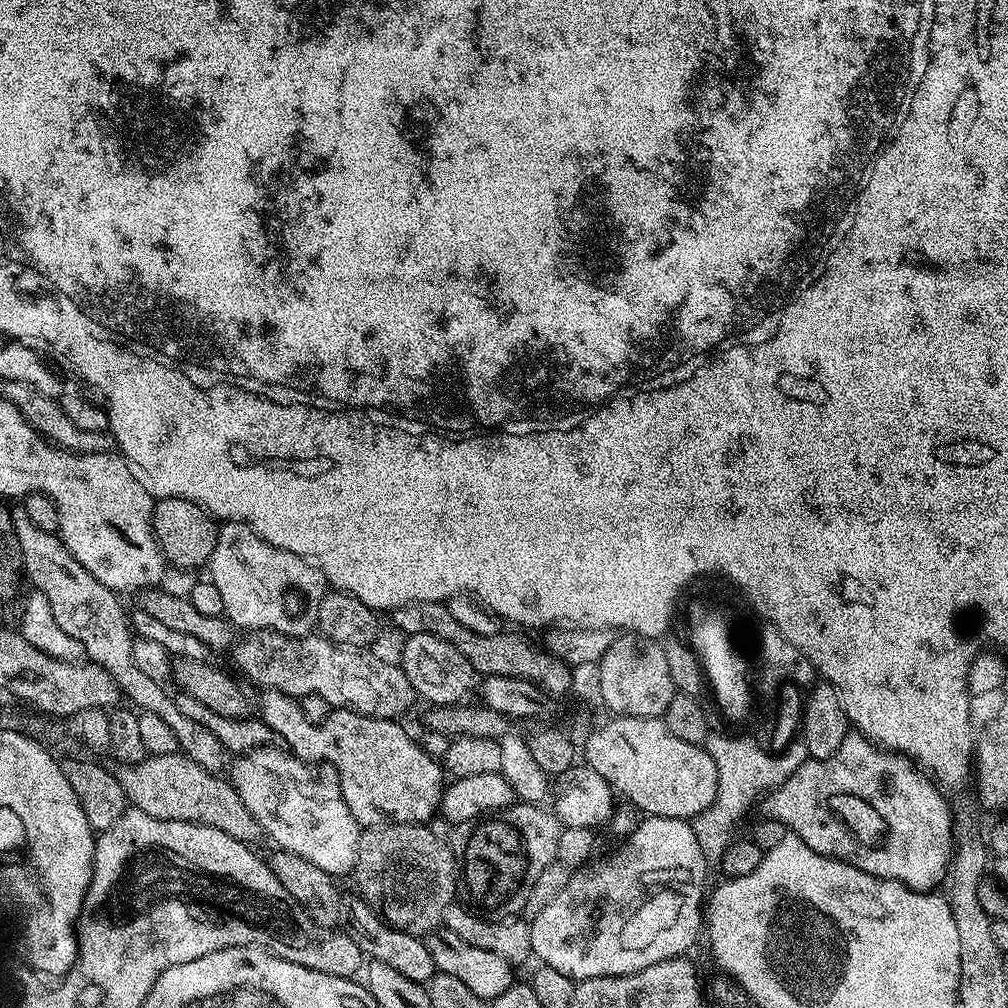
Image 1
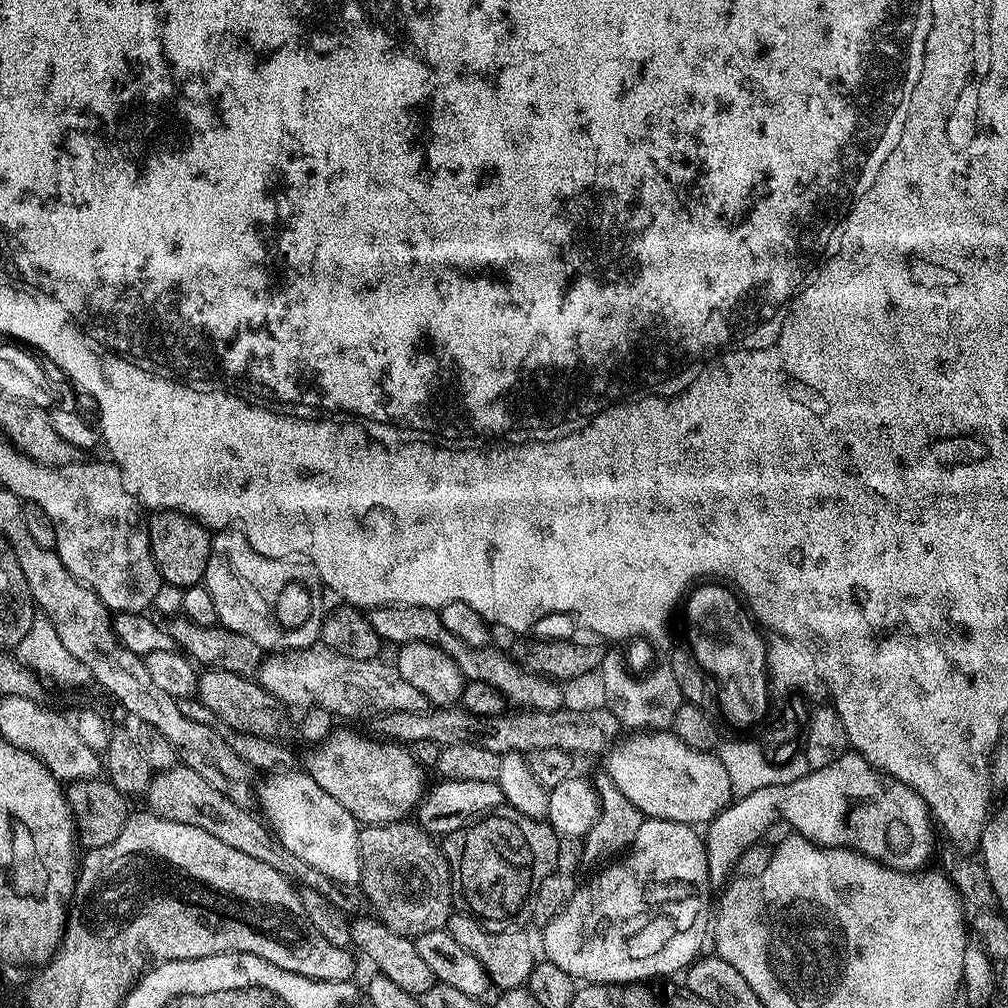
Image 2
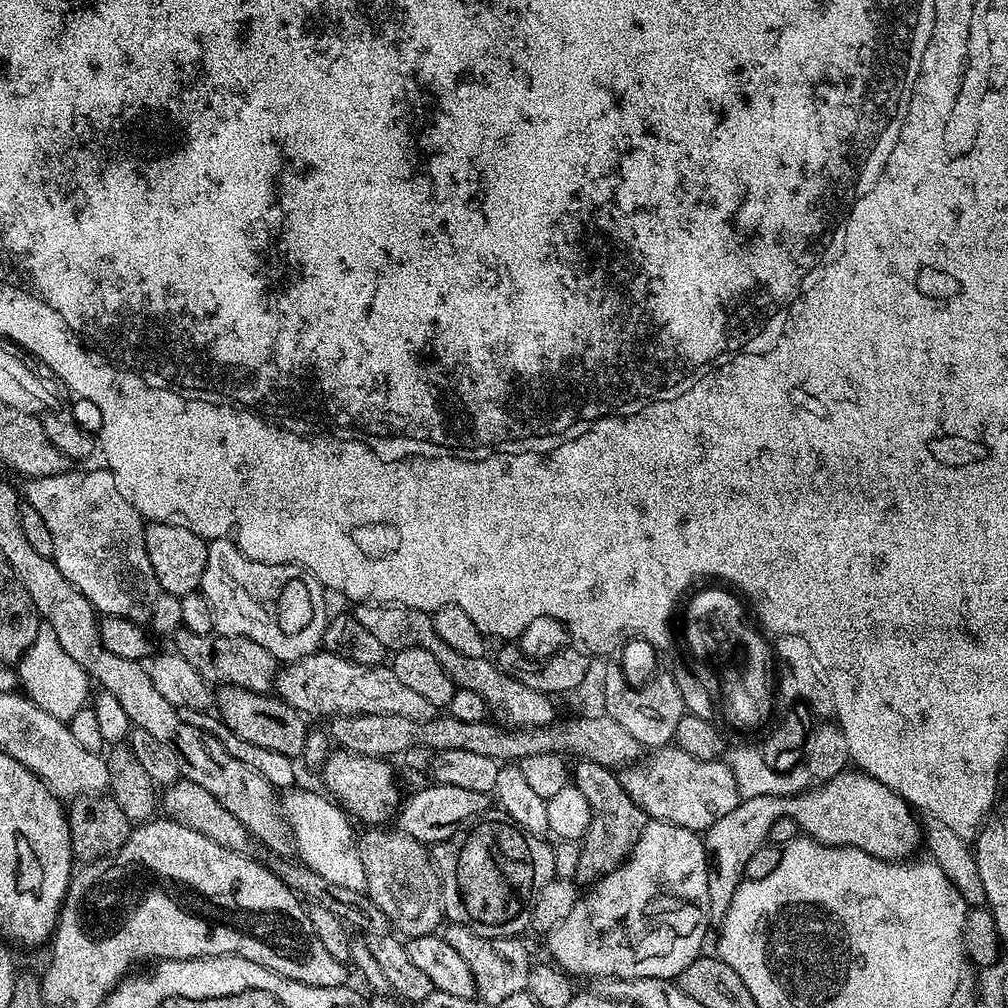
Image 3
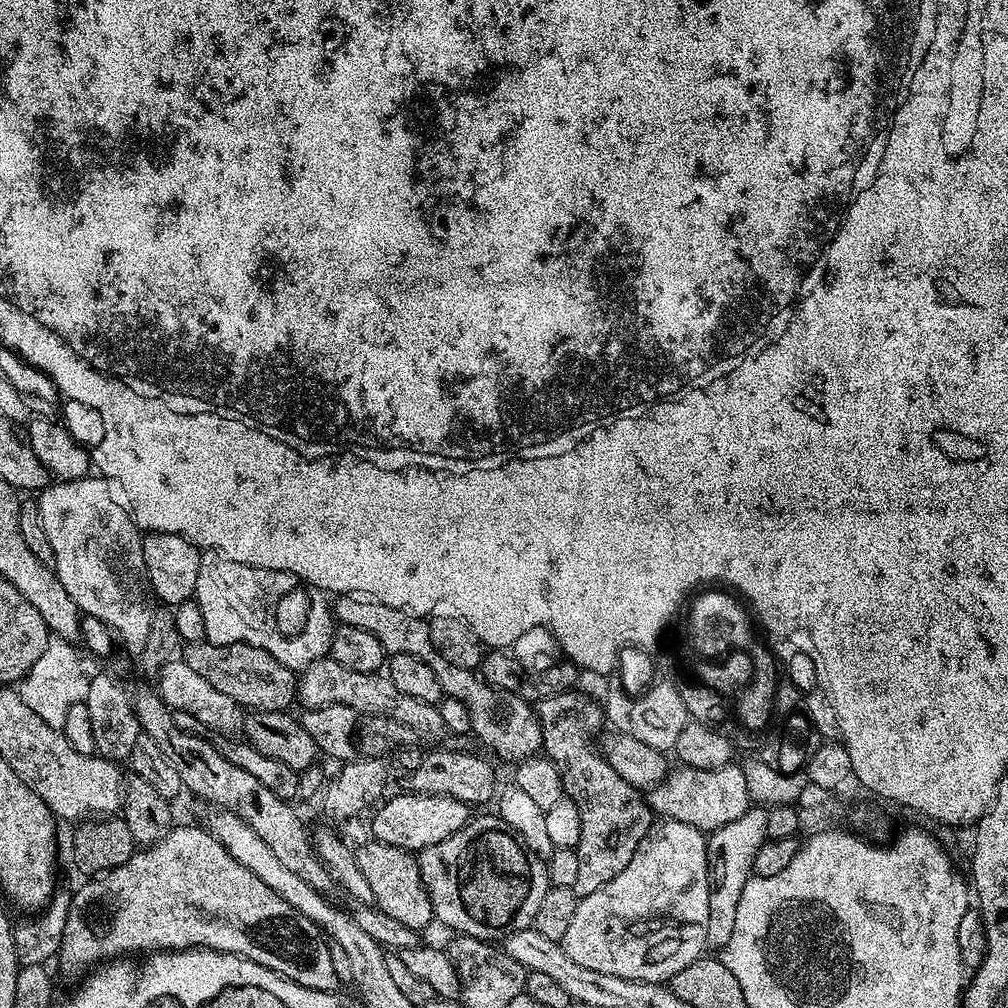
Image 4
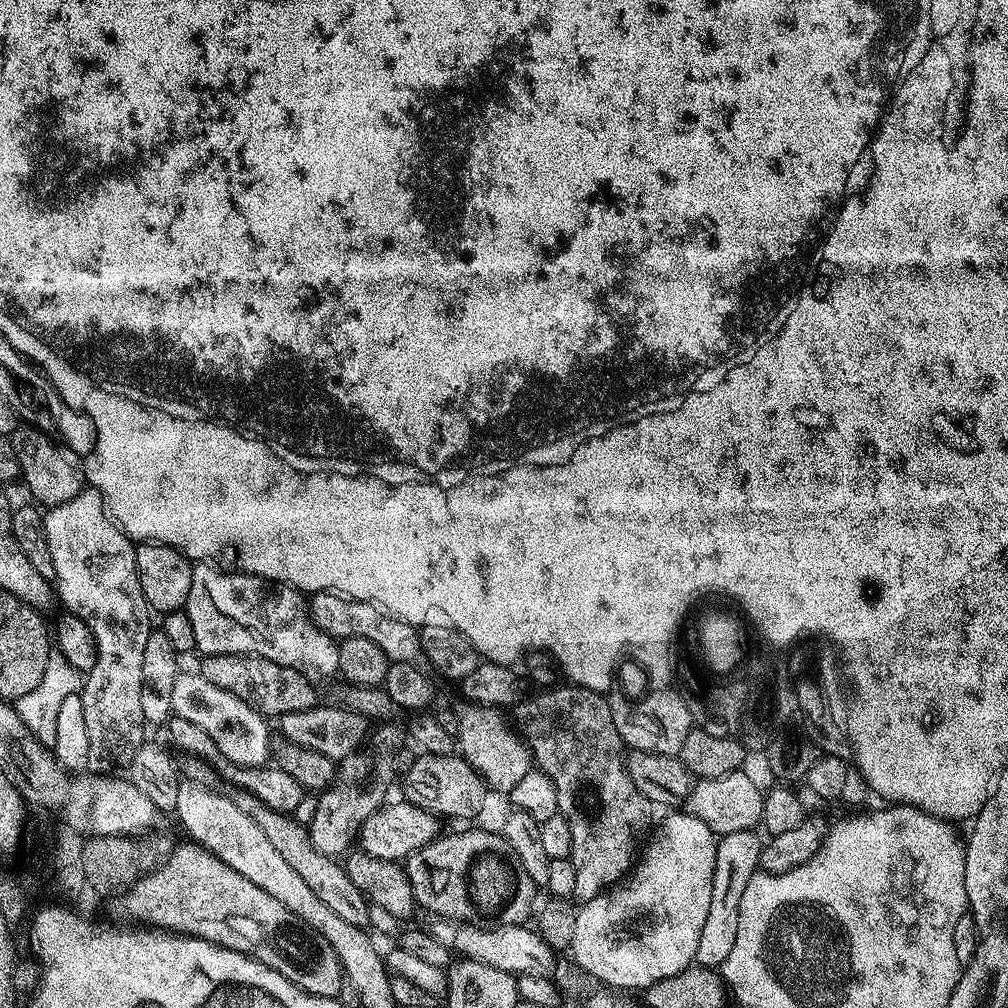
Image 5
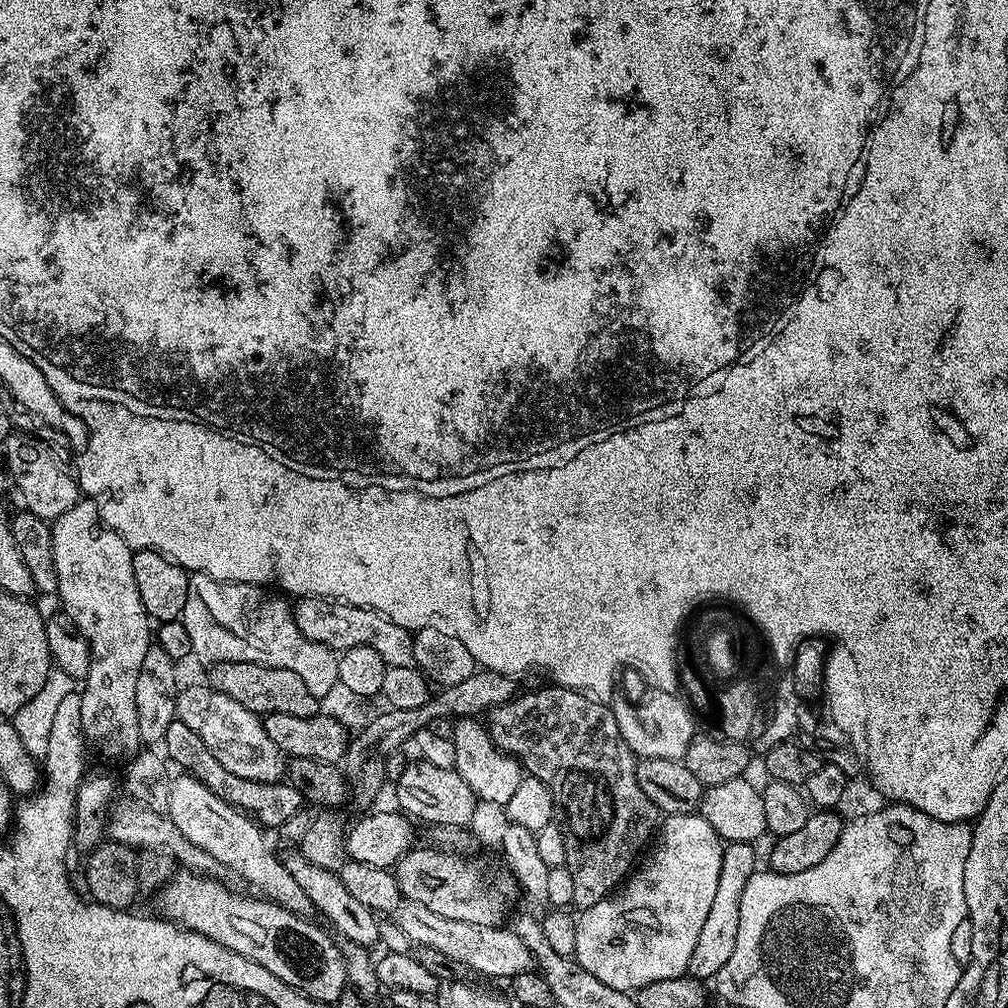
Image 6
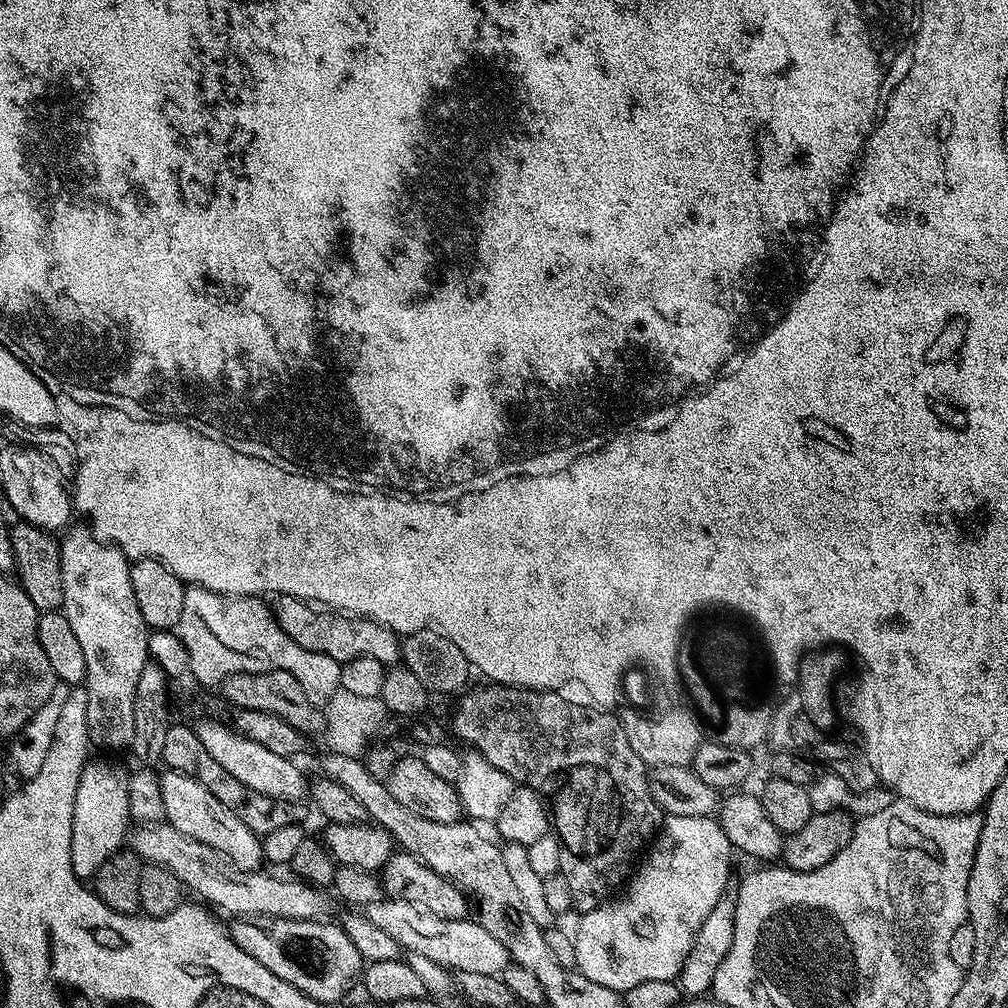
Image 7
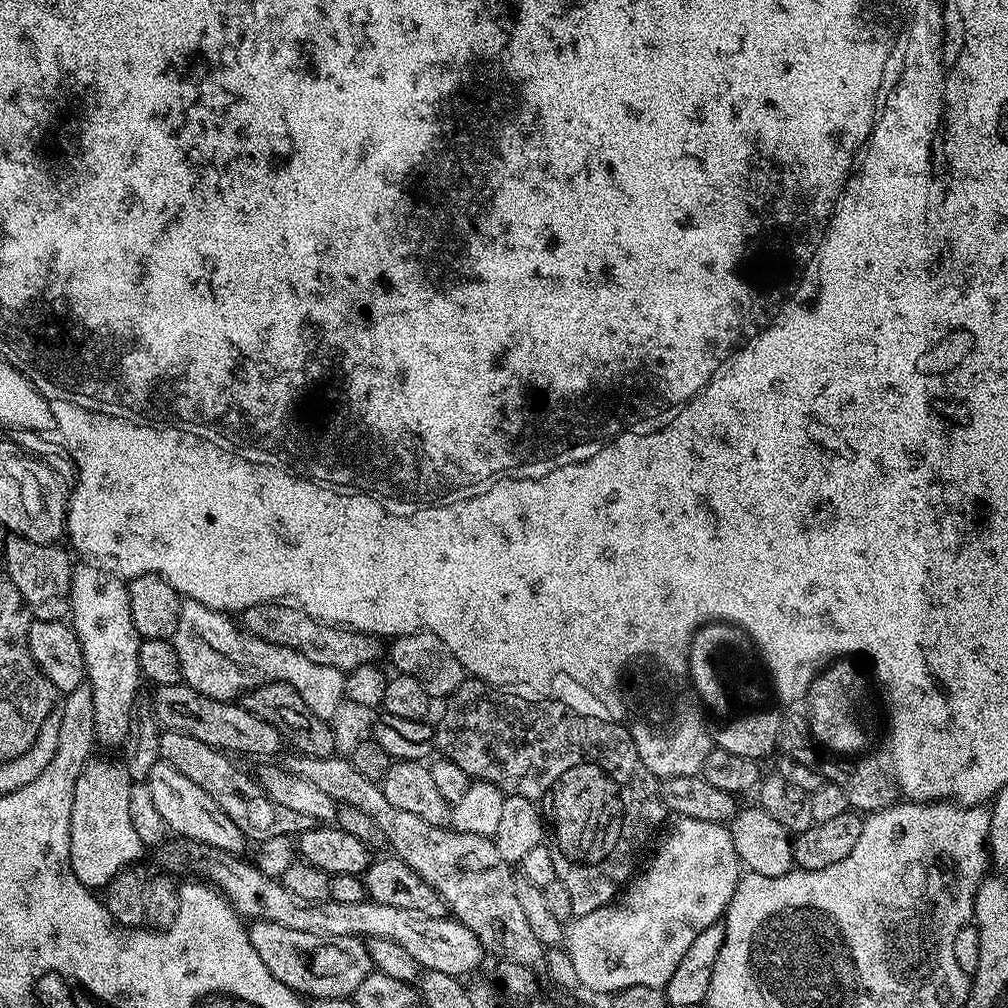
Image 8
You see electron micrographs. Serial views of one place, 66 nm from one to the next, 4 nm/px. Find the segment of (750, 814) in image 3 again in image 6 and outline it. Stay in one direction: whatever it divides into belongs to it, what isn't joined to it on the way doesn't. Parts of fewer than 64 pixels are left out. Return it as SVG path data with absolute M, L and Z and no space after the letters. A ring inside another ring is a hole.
M729 843L724 850L722 868L718 874L718 890L714 893L714 902L710 905L710 914L698 934L698 942L694 945L694 954L690 954L687 975L693 976L698 981L708 982L726 966L730 954L734 954L734 945L738 939L738 910L742 906L742 890L746 890L746 882L750 882L753 872L757 871L756 852L752 844Z

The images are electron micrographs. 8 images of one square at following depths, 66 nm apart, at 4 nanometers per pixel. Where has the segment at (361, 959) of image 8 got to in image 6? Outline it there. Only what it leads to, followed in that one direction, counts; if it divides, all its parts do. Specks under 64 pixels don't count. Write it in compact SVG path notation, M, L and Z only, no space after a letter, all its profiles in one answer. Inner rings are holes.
M195 870L177 871L159 889L159 915L261 964L270 974L303 992L309 1000L317 1000L325 1006L339 1001L349 987L344 952L336 949L335 942L318 925L307 924L303 915L286 910L281 904L231 892L222 881L212 879L216 878Z

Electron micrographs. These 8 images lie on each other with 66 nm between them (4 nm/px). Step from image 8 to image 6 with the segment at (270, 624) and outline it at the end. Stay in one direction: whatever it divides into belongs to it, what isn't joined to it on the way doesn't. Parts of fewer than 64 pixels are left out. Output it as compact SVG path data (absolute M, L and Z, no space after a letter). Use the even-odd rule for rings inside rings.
M306 596L295 601L292 616L296 619L298 630L302 630L306 638L331 648L337 654L354 646L370 646L370 650L375 650L389 668L415 665L416 659L412 649L413 633L390 622L390 618L380 612L322 596Z

